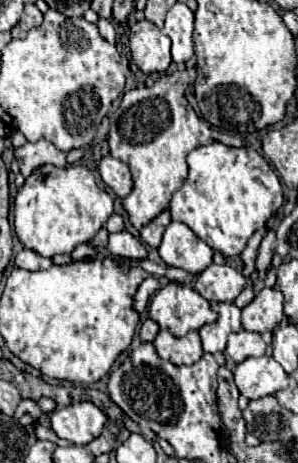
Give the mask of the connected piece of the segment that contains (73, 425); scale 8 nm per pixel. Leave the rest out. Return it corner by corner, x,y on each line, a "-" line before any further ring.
79,402
55,410
51,416
51,428
59,438
85,446
101,434
105,420
107,416
95,404

